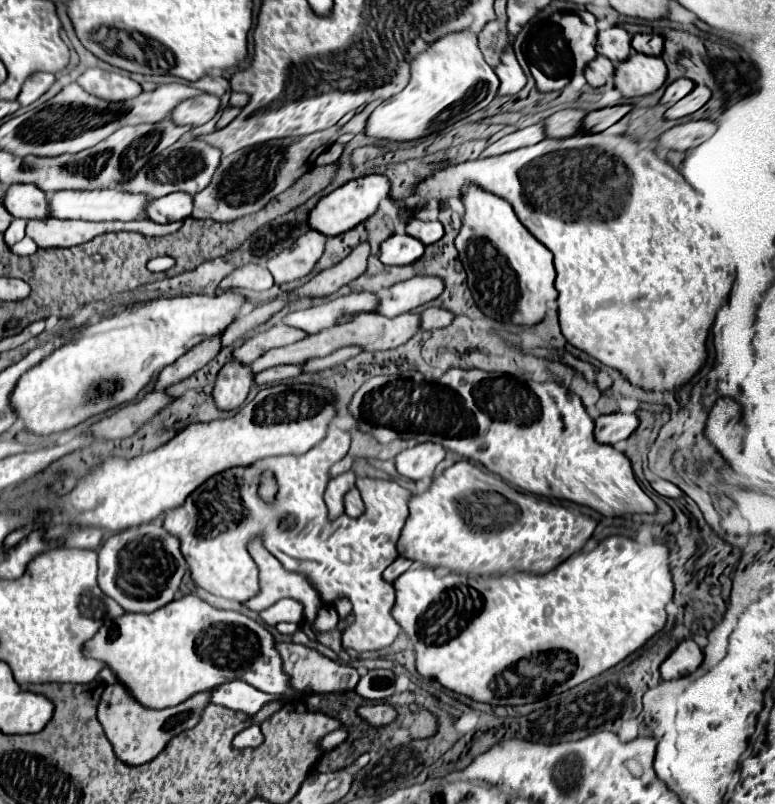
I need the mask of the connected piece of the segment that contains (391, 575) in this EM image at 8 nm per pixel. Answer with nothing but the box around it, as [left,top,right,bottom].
[385,556,413,582]

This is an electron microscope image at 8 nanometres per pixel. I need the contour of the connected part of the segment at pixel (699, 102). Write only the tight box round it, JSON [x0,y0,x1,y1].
[665,86,711,120]

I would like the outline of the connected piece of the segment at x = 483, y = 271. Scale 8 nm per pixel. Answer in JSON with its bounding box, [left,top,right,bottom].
[455,184,557,324]

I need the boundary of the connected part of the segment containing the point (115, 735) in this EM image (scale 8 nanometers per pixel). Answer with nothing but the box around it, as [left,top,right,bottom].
[97,684,207,766]

